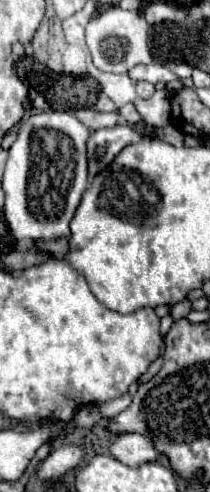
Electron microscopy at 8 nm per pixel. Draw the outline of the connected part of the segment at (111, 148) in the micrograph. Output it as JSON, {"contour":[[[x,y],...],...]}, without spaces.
{"contour":[[[114,126],[114,128],[102,128],[90,134],[86,144],[86,156],[88,156],[88,176],[100,174],[112,160],[122,152],[124,146],[140,142],[140,134],[134,132],[128,126]]]}

